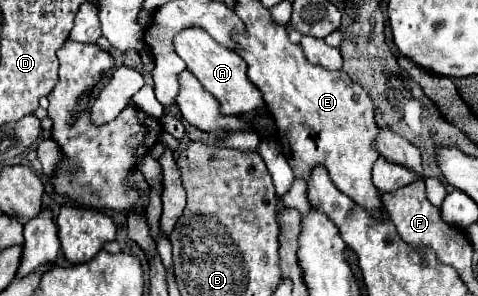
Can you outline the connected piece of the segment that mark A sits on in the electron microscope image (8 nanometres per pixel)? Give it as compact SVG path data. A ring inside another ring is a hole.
M186 28L174 40L176 52L186 62L188 70L200 80L200 84L220 102L220 112L224 116L242 116L250 112L266 112L266 102L260 90L250 82L246 70L248 64L236 56L236 52L220 46L212 36L200 28Z

